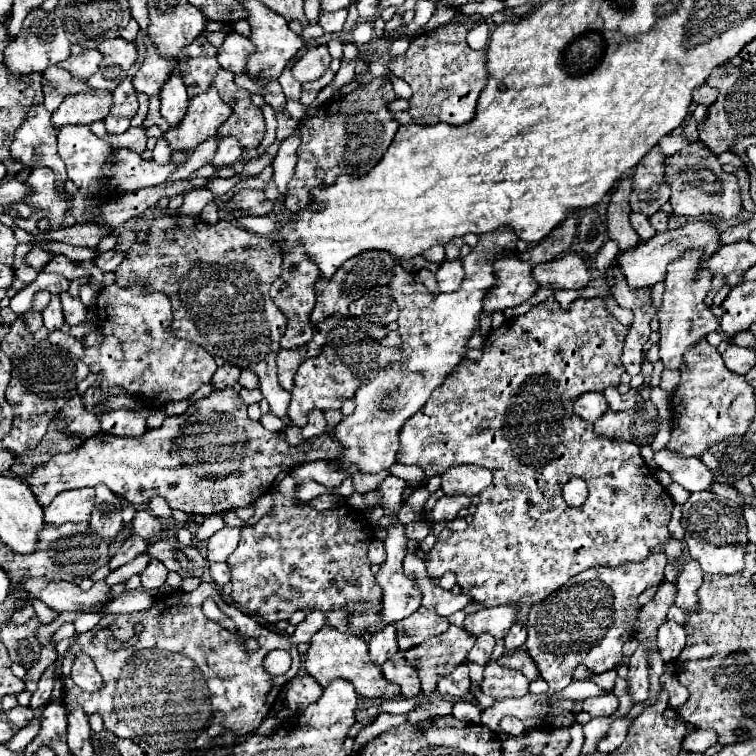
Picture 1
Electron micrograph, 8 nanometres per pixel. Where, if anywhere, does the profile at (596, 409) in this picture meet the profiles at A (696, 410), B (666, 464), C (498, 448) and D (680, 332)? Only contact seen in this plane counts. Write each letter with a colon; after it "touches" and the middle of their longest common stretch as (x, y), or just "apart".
A: apart
B: apart
C: touches (578, 413)
D: apart

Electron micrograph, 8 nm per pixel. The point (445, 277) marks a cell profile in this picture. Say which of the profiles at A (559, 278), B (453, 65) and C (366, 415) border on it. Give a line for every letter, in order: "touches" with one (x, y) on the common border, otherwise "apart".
A: apart
B: apart
C: touches (462, 279)

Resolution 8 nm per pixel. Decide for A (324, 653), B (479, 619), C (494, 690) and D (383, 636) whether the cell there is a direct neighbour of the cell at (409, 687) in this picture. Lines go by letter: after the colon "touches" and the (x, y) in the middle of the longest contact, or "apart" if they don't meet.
A: touches (390, 682)
B: apart
C: apart
D: touches (389, 658)

